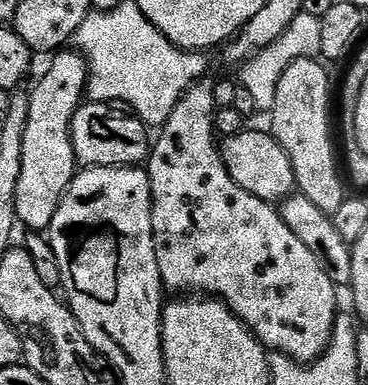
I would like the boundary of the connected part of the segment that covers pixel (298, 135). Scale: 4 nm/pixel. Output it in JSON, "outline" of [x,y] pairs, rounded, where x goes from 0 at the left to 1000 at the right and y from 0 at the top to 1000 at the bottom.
{"outline":[[[870,153],[804,156],[758,203],[758,244],[736,294],[736,351],[791,410],[815,506],[845,514],[867,545],[902,556],[932,535],[943,499],[916,449],[921,405],[905,397],[905,343],[894,335],[894,187]]]}

